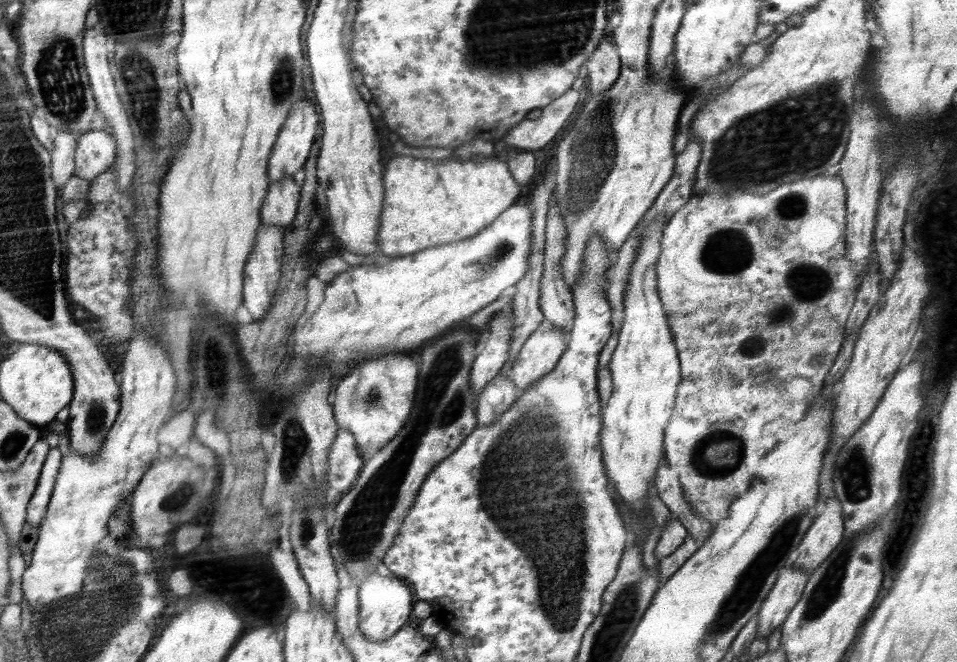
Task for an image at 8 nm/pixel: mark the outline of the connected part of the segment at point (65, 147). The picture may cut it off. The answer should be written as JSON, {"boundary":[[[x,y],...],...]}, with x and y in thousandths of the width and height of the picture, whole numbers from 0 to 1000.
{"boundary":[[[59,195],[59,199],[53,227],[53,257],[57,281],[66,289],[78,255],[77,234],[82,205],[70,196]]]}

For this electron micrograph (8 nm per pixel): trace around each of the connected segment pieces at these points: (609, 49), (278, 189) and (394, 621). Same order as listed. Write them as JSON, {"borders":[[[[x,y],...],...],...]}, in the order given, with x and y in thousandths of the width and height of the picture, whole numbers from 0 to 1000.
{"borders":[[[[629,57],[627,68],[613,89],[611,98],[614,104],[612,119],[617,124],[618,145],[637,136],[648,112],[649,94],[646,77],[633,57]]],[[[298,269],[295,275],[282,276],[274,311],[274,338],[302,344],[315,302],[313,284],[307,275],[306,269]]],[[[395,864],[389,866],[379,882],[375,884],[375,950],[389,970],[401,970],[413,961],[426,940],[431,924],[431,891],[414,872],[400,872]]]]}

